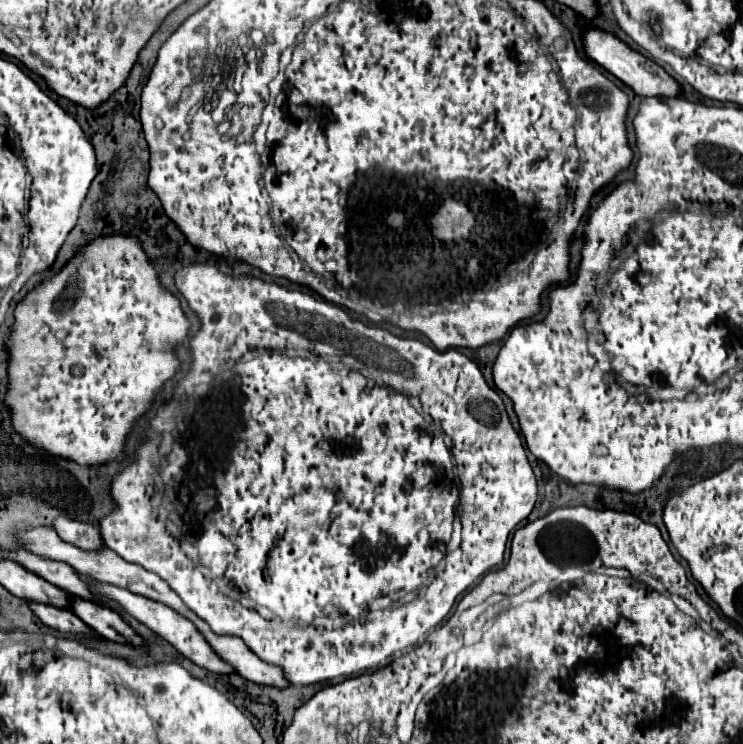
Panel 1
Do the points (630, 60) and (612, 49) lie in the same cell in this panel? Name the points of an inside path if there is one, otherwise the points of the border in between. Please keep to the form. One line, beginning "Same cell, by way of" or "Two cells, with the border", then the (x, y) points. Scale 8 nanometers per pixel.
Same cell, by way of (621, 54)

